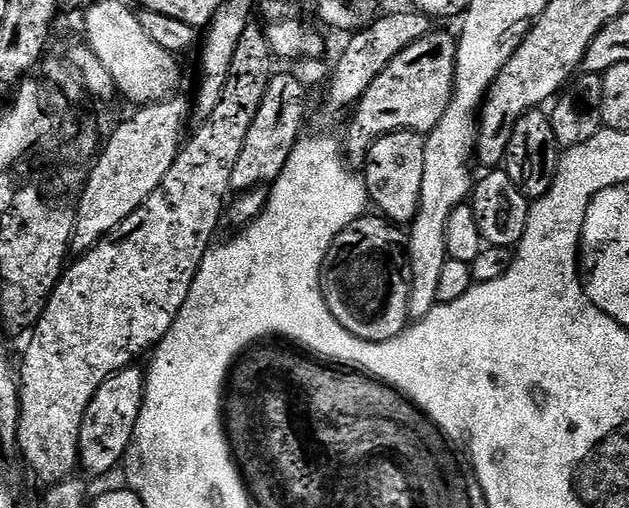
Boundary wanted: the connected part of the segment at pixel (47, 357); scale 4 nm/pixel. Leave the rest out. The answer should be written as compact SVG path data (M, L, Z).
M250 27L244 32L242 39L238 39L238 48L234 51L234 60L230 63L230 75L226 75L226 87L222 91L222 99L218 103L218 107L214 107L214 111L201 124L204 126L192 138L190 138L191 136L187 138L186 144L174 159L170 171L166 171L166 179L162 179L162 183L158 183L154 195L150 195L150 199L146 199L146 203L142 203L142 207L138 207L138 211L134 211L134 215L130 215L130 219L123 221L119 227L114 231L110 231L110 235L102 238L88 253L77 256L75 258L76 262L73 260L65 268L60 282L56 284L56 290L50 295L50 299L46 303L43 315L36 320L36 324L30 333L32 338L28 341L28 350L24 353L24 362L21 360L18 365L20 426L18 427L16 443L18 453L24 456L25 463L32 468L33 475L44 484L44 487L57 485L59 481L66 481L77 472L78 466L81 464L80 432L82 431L82 423L86 415L86 407L90 407L98 387L102 387L102 383L106 383L106 379L110 379L118 371L139 362L136 360L143 353L145 355L151 354L159 345L160 340L166 335L166 331L170 331L174 319L178 319L178 311L182 311L182 303L186 303L186 295L190 295L190 287L198 275L202 259L208 254L209 248L213 244L214 238L212 236L215 235L220 221L222 225L222 218L226 213L226 202L233 192L230 175L234 175L234 163L238 163L238 154L241 153L242 147L246 144L246 135L250 131L250 123L254 123L254 115L258 115L258 107L262 107L262 95L266 95L266 87L274 75L272 61L274 62L274 54L268 42L267 32L263 28Z

